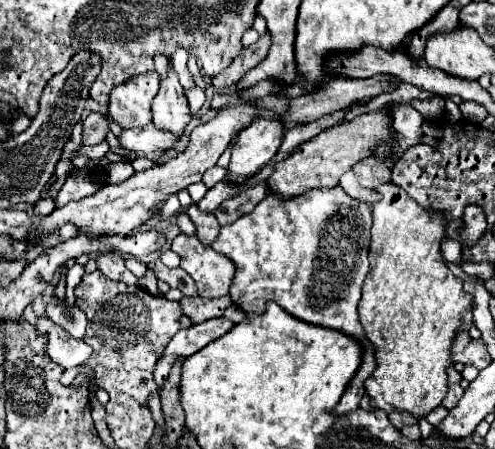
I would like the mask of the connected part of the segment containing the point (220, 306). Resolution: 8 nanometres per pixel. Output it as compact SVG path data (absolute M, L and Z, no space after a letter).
M184 297L182 311L192 319L192 323L202 323L208 317L220 317L226 307L232 305L232 299L218 297L218 299L202 299L202 297Z

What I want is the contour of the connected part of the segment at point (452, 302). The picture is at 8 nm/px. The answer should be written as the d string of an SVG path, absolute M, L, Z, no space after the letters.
M394 183L378 185L382 199L372 207L372 243L370 243L370 271L364 279L362 299L358 303L360 323L368 341L374 345L376 369L364 381L364 391L370 397L372 409L382 409L386 413L406 411L416 419L426 417L434 411L446 391L446 367L450 361L450 347L454 341L454 331L470 329L472 325L472 297L462 291L462 281L456 279L450 269L444 265L440 253L440 241L444 239L446 219L438 211L424 211L402 187Z

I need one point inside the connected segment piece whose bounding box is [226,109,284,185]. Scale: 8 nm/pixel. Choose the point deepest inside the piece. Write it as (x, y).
(258, 143)

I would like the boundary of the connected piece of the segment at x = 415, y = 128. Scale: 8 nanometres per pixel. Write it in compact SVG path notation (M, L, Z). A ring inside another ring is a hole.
M396 103L394 105L394 131L398 133L398 147L404 153L408 147L422 143L422 115L410 103Z

